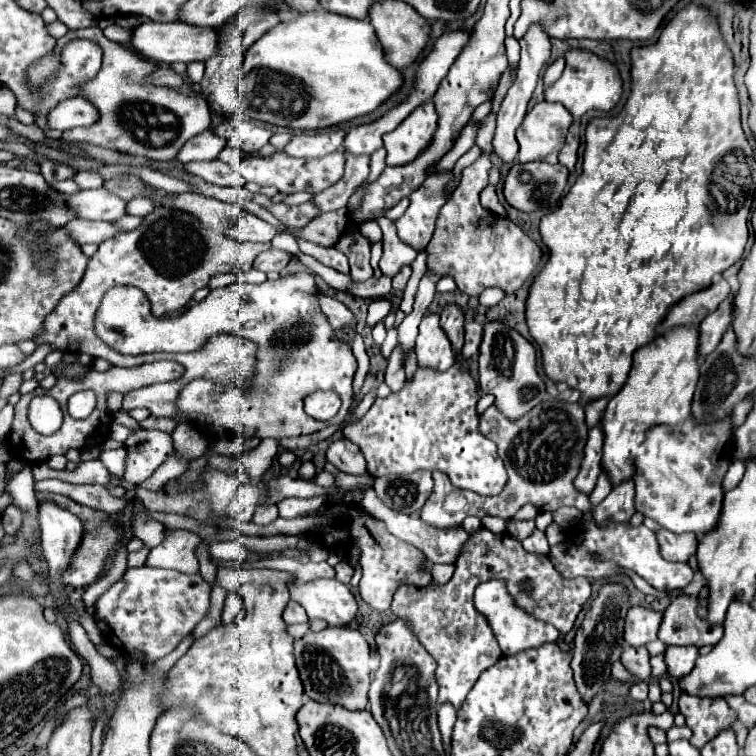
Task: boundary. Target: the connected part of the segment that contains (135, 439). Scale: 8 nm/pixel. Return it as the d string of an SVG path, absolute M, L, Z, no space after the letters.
M139 429L137 433L129 435L129 439L125 441L125 449L127 459L123 481L141 485L173 453L173 443L169 433Z

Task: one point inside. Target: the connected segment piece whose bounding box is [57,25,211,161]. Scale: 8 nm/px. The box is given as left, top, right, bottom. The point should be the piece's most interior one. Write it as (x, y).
(155, 122)

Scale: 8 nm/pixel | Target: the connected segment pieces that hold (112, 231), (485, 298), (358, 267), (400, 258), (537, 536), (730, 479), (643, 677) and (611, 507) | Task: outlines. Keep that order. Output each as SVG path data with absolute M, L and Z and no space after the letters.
M73 219L71 223L67 223L67 227L71 231L71 237L83 245L83 243L101 243L105 239L115 237L117 233L123 233L123 229L119 229L115 223L109 221L85 221L85 219Z
M493 287L493 289L483 291L483 293L479 295L479 303L485 305L485 307L493 307L493 305L497 305L503 297L505 297L505 291L497 291L497 287Z
M359 231L351 233L351 235L343 235L335 247L341 253L347 255L349 265L351 265L351 273L349 275L351 275L353 281L365 281L365 279L369 279L373 275L373 269L369 265L371 243Z
M383 217L383 219L377 219L377 223L383 229L383 257L379 261L379 269L383 271L383 275L393 277L403 265L413 263L413 259L417 257L417 251L397 237L397 229L393 227L391 219Z
M537 529L527 539L523 539L523 547L527 551L535 551L535 553L541 553L541 555L547 555L549 553L547 537L543 535L543 531L537 531Z
M733 459L729 469L727 469L727 475L723 479L723 487L737 487L743 473L745 473L745 463L741 463L739 459Z
M623 647L621 661L626 669L633 675L633 681L647 681L651 677L651 665L649 665L649 653L645 647Z
M625 481L611 489L611 493L593 509L597 527L603 527L607 521L627 523L635 513L635 489L631 481Z

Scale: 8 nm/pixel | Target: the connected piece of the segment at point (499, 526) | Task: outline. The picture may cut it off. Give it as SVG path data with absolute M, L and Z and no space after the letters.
M483 517L481 523L483 523L485 529L489 529L489 531L493 531L493 533L503 533L505 527L507 527L507 521L503 521L503 519L499 519L499 517Z

